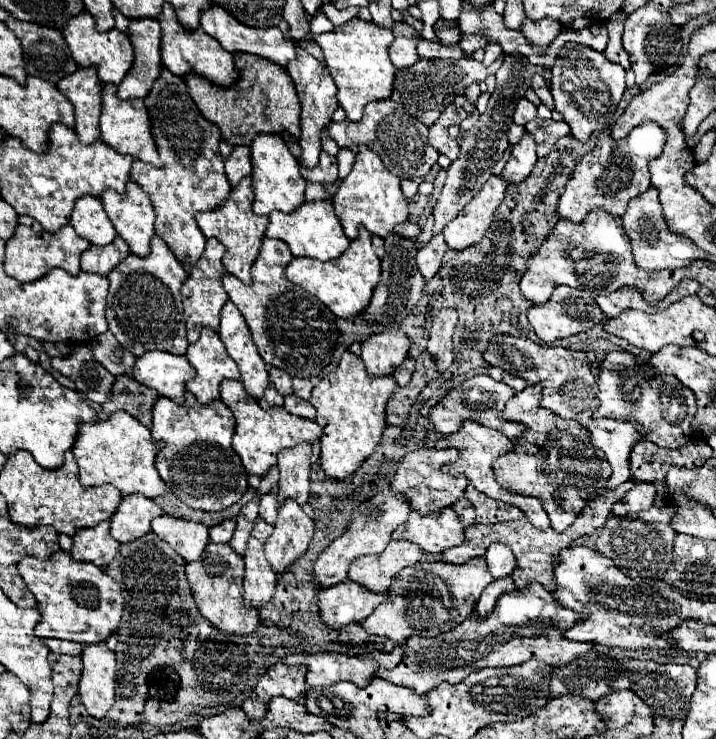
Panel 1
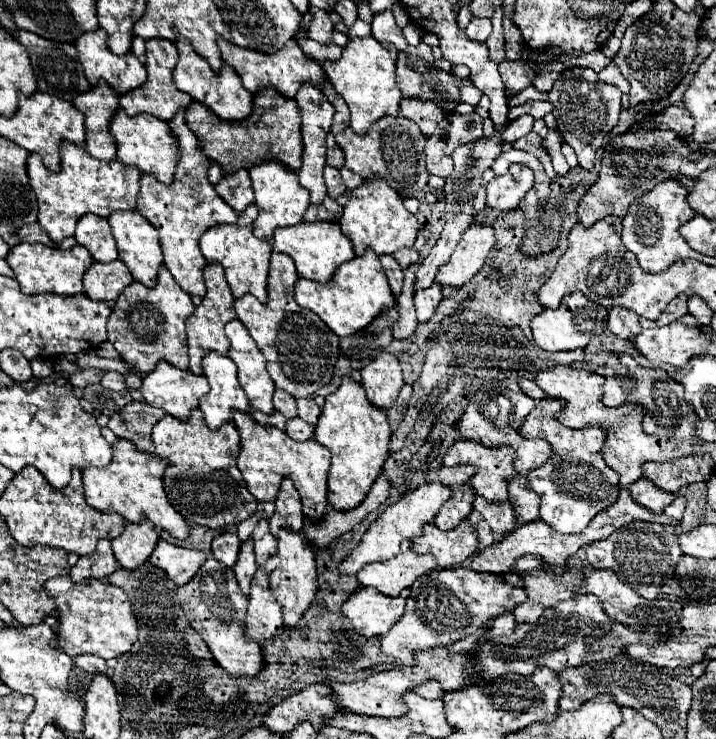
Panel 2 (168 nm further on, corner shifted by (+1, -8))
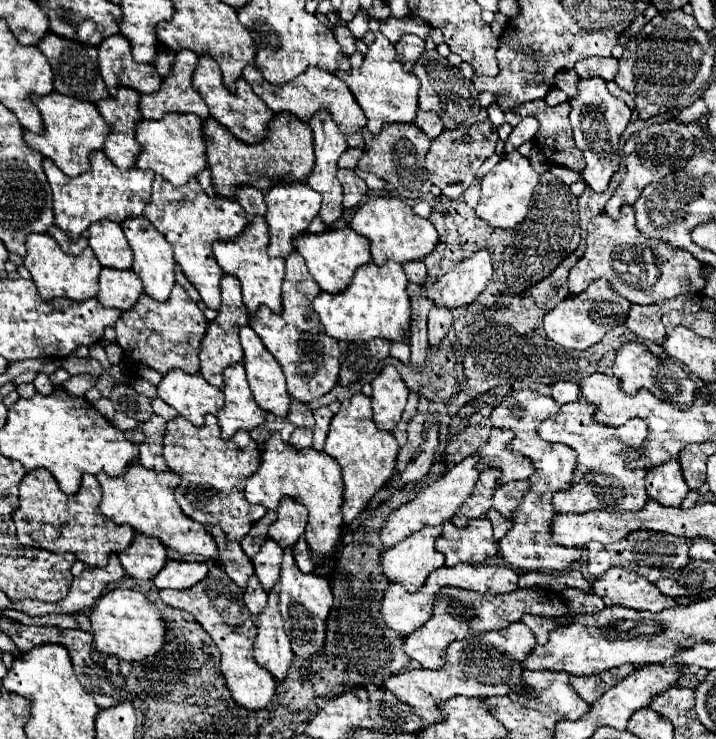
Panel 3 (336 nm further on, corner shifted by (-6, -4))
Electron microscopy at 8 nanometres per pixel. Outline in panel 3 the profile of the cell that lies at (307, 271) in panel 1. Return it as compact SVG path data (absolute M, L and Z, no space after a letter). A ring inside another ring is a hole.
M368 262L354 272L354 278L346 290L328 294L320 292L312 300L312 308L320 316L324 332L336 340L372 340L384 336L386 340L400 340L410 336L410 298L406 294L408 278L398 262L386 262L376 266Z

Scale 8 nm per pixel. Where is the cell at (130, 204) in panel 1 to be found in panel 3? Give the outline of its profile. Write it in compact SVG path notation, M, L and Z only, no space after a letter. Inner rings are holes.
M130 216L122 222L122 230L128 238L128 244L134 252L134 264L132 270L140 276L140 280L144 282L144 292L156 300L168 300L170 290L174 286L174 254L172 254L172 246L166 240L166 236L162 236L144 216Z

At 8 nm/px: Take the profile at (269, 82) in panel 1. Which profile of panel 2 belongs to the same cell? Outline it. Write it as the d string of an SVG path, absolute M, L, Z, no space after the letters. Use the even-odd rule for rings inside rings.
M263 88L253 96L253 112L243 122L225 122L209 112L207 106L193 102L185 112L185 122L199 140L205 156L221 166L223 176L229 176L241 168L249 170L261 162L279 160L287 170L297 172L301 168L303 138L301 138L301 114L297 102L277 94L273 88Z

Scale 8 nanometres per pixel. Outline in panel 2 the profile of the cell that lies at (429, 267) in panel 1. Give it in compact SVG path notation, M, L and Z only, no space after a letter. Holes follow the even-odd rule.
M433 284L431 288L427 290L419 290L415 294L415 308L417 308L417 320L423 324L423 322L429 322L431 316L435 314L437 306L441 304L443 296L441 296L441 286L439 284Z

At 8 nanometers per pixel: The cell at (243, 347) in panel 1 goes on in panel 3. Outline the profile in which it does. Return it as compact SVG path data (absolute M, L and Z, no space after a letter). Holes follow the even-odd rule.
M250 326L240 328L240 344L244 350L244 368L254 400L262 410L276 416L286 416L290 394L286 390L286 378L278 360L266 350L260 336Z

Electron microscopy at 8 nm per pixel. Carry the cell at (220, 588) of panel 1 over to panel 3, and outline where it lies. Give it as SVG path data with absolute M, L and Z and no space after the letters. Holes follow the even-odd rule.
M212 564L208 576L200 580L196 586L184 588L184 590L162 590L160 596L166 604L190 612L202 624L202 628L210 634L210 638L220 650L220 670L226 678L226 686L232 698L248 710L264 708L270 702L276 684L272 674L268 674L268 670L260 666L252 656L256 626L252 622L250 610L244 606L242 588L236 582L232 582L228 574L224 574L224 568L220 564Z

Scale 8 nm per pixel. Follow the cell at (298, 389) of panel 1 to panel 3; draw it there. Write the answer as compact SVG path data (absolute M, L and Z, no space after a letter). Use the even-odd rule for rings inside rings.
M320 406L314 410L314 420L316 420L316 428L314 428L314 448L316 450L324 450L324 440L328 434L328 424L330 424L332 412L328 406Z

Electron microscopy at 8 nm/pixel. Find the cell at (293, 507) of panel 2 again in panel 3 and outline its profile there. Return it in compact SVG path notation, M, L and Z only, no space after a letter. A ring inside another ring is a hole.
M284 496L278 506L278 520L270 526L268 536L276 540L282 548L294 546L298 538L304 534L306 522L308 522L308 510L302 502L292 500L290 496Z

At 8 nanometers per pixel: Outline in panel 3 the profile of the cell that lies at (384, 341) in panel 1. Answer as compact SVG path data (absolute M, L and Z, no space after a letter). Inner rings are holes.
M388 364L372 380L372 408L378 428L394 430L408 398L408 386L402 382L398 370Z

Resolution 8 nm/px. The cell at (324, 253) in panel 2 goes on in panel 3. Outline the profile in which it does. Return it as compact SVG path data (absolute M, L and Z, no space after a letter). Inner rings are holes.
M352 228L324 230L324 232L318 232L318 234L302 232L300 236L294 238L294 242L296 242L294 244L296 252L300 252L302 258L306 260L306 266L308 266L310 274L314 276L318 286L326 292L344 290L344 286L348 286L348 282L352 280L352 274L356 272L356 268L372 260L368 238L356 234Z

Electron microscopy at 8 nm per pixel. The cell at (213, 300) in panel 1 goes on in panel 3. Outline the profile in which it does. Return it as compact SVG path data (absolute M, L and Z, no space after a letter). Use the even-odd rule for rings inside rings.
M224 274L222 282L220 282L220 288L222 288L222 306L218 308L218 316L212 322L208 322L206 336L204 336L202 344L200 344L200 374L212 386L218 386L218 388L222 388L222 372L224 372L224 368L244 360L240 340L238 340L238 328L244 326L248 322L248 318L250 318L250 314L246 312L246 308L242 304L240 280L236 276Z

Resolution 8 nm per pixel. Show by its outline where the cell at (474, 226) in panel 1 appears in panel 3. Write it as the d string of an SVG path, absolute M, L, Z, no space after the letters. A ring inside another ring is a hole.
M486 248L476 250L470 258L464 258L446 272L432 290L426 291L419 285L408 283L406 292L411 296L422 295L432 298L436 304L458 308L470 304L492 278L492 252Z

